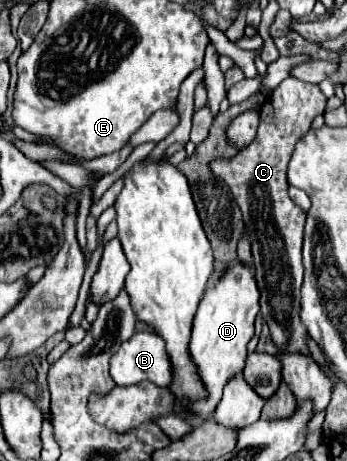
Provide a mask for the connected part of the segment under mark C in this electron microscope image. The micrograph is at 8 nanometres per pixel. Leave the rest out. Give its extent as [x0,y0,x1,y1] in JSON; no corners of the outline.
[211,77,327,353]

